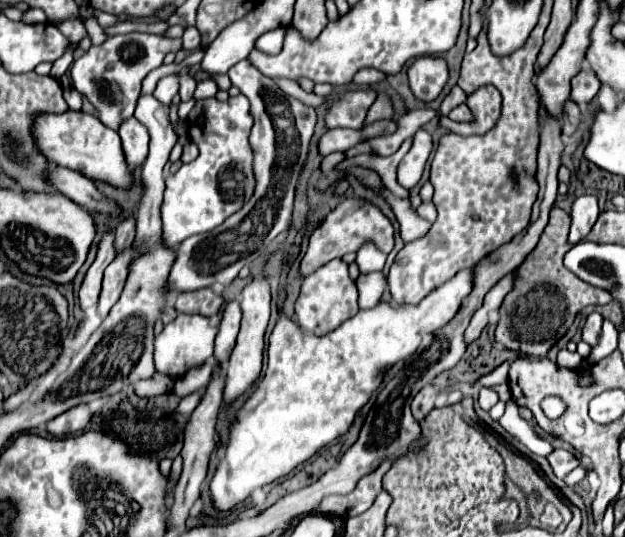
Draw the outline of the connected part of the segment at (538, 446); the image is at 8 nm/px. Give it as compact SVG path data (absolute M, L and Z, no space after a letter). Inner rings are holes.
M507 401L507 403L505 403L505 413L503 413L503 417L499 419L499 425L501 425L513 439L517 439L521 445L525 445L525 447L527 447L531 453L535 453L535 455L543 455L543 457L545 457L545 455L549 455L549 453L553 451L553 447L535 433L533 425L531 425L529 421L525 421L523 417L519 417L519 411L517 411L515 401Z

